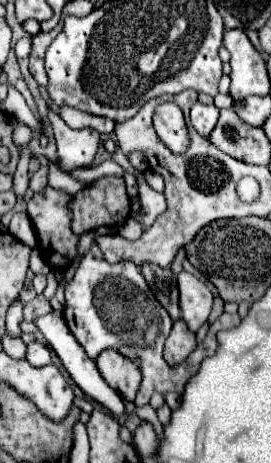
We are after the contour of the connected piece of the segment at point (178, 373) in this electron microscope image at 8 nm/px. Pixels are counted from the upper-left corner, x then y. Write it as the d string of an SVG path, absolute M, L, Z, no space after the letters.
M98 242L90 246L90 250L80 260L72 280L66 284L66 308L64 308L64 320L68 322L74 338L80 342L80 346L86 350L86 354L94 360L102 350L112 348L120 354L134 360L144 380L140 384L136 404L144 406L148 404L152 392L184 392L184 386L192 374L196 374L200 362L206 356L212 356L216 352L216 334L226 328L234 328L240 324L238 314L222 314L214 324L210 324L206 340L188 356L184 364L170 366L162 358L162 346L168 338L172 320L168 312L162 308L162 304L156 300L152 290L148 288L138 264L132 264L130 260L120 260L116 264L108 264L98 248Z

